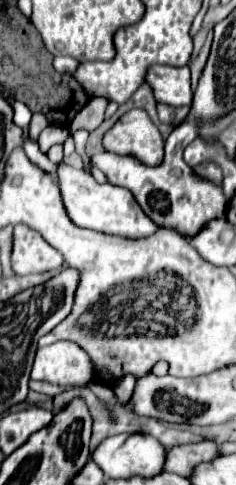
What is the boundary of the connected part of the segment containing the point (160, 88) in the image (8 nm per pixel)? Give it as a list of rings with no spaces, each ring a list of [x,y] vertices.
[[[154,65],[148,69],[145,82],[151,86],[156,102],[184,106],[193,100],[188,66]]]

